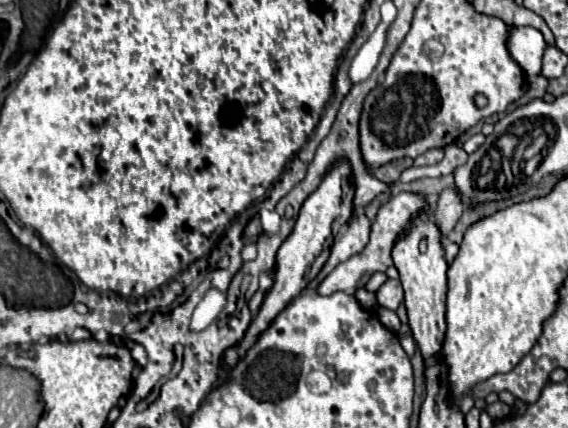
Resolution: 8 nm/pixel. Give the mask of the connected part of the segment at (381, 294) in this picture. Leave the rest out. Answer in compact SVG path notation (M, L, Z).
M387 280L387 282L375 292L375 296L377 296L379 306L389 308L389 310L397 310L397 306L403 302L403 290L401 290L399 280Z

